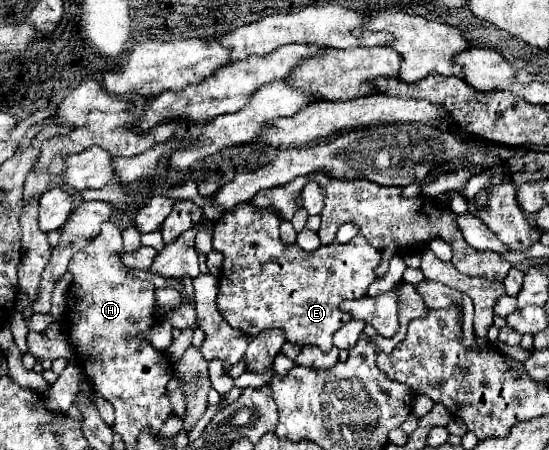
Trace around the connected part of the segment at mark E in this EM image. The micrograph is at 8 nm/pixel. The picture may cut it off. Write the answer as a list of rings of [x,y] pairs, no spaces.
[[[240,204],[230,212],[224,212],[222,218],[216,222],[212,250],[224,256],[222,262],[222,278],[220,278],[220,292],[218,292],[218,310],[222,312],[224,320],[242,330],[248,336],[256,336],[266,328],[282,328],[286,332],[286,340],[294,344],[310,344],[318,346],[322,352],[330,352],[332,348],[332,334],[340,330],[344,324],[352,320],[348,312],[340,312],[340,304],[344,300],[358,300],[366,294],[368,286],[374,282],[374,268],[378,266],[382,254],[380,250],[372,248],[364,236],[354,236],[348,244],[330,244],[320,246],[316,252],[304,252],[298,244],[286,246],[278,236],[280,218],[270,208],[256,208],[252,204]]]

